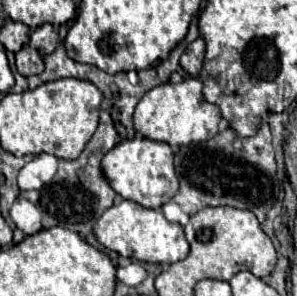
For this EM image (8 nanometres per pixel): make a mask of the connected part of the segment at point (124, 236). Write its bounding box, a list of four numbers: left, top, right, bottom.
[96,200,188,264]

